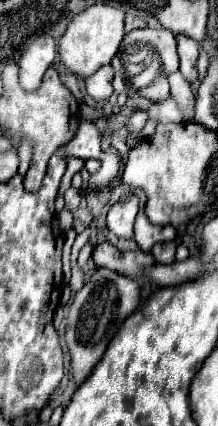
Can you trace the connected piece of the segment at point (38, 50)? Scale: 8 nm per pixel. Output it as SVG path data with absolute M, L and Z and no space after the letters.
M37 38L19 60L19 84L25 90L35 90L41 84L45 70L57 56L57 44L53 38Z

